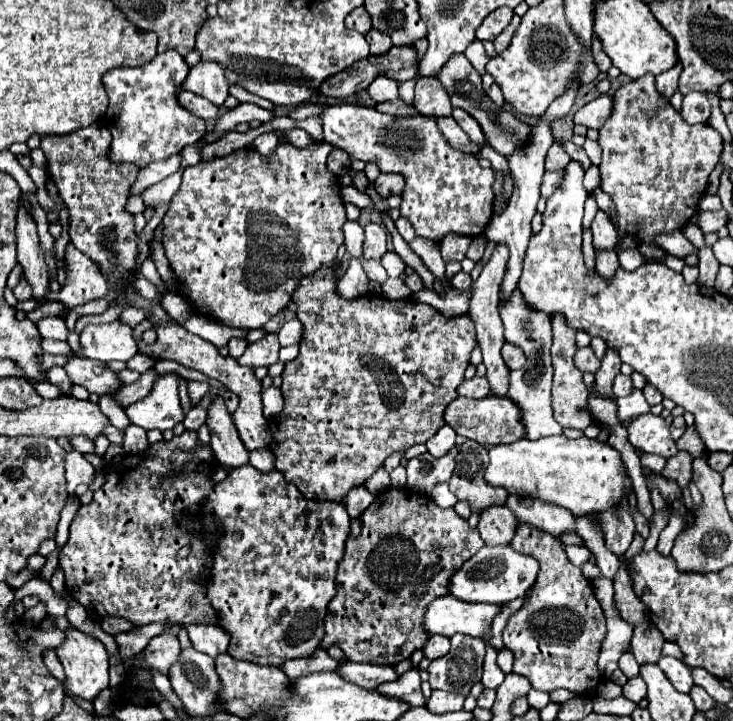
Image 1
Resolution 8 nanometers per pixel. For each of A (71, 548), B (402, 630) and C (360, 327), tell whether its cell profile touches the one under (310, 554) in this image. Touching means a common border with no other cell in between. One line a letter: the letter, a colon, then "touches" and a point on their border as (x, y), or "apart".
A: touches (209, 576)
B: touches (335, 583)
C: touches (303, 494)

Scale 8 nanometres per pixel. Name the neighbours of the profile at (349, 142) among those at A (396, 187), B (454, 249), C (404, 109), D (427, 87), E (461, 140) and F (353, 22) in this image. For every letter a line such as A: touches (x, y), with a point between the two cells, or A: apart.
A: touches (400, 177)
B: touches (455, 233)
C: touches (391, 115)
D: touches (426, 115)
E: touches (449, 143)
F: apart

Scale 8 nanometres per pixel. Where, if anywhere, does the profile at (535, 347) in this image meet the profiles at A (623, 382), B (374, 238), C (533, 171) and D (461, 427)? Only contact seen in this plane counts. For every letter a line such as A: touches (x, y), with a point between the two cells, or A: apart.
A: apart
B: apart
C: touches (509, 297)
D: touches (519, 414)

